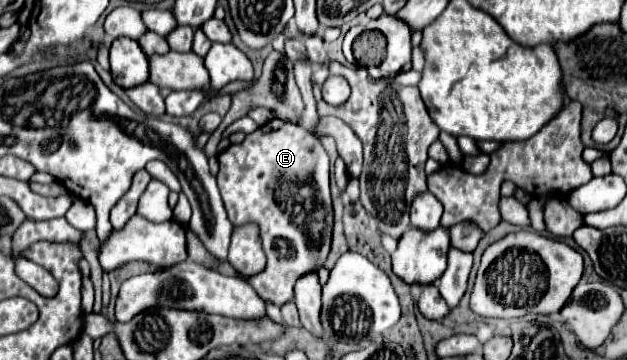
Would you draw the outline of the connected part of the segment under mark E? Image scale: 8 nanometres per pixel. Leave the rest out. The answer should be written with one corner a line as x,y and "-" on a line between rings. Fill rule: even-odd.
270,120
260,126
256,132
248,134
240,144
230,144
224,152
218,154
218,188
228,212
228,218
234,226
256,222
262,232
262,244
268,258
266,270
252,276
248,282
256,294
276,306
284,306
294,298
294,284
298,278
310,272
318,272
330,252
332,242
332,204
330,204
330,170
328,154
320,140
304,130
298,124
284,120
-
316,180
326,180
326,188
318,186

